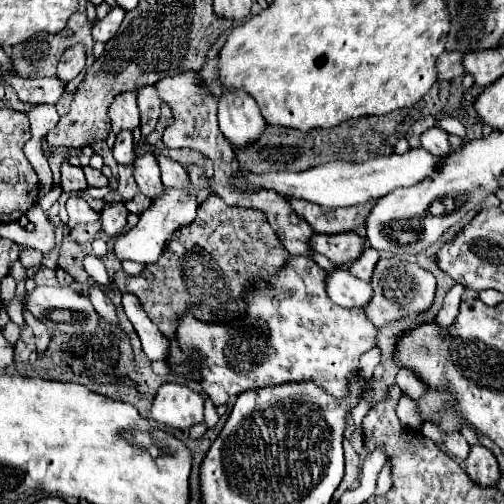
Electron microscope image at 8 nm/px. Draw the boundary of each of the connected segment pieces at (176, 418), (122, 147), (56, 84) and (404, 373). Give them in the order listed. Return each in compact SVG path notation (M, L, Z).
M162 383L152 403L152 417L160 425L188 431L204 421L204 399L188 385Z
M120 131L118 137L116 137L116 145L112 147L112 153L114 153L114 159L122 165L130 165L136 157L134 153L134 137L132 137L132 131Z
M44 77L44 79L22 79L20 87L16 89L20 101L40 105L40 103L58 103L58 99L64 95L66 83L62 83L58 77Z
M400 369L396 375L396 385L402 389L402 393L410 395L412 399L420 399L424 393L428 393L430 389L422 383L422 379L418 379L418 375L414 375L414 371L410 369Z

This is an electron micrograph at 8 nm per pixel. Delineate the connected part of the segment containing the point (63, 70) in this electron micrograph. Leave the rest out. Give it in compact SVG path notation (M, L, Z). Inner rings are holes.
M72 45L58 63L58 77L62 81L72 81L80 71L86 67L86 47L84 45Z

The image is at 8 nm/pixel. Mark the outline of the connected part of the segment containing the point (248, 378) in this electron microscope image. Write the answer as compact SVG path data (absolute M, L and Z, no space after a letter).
M290 257L288 263L290 265L286 265L270 283L260 283L260 287L248 293L248 311L244 319L238 319L232 325L218 325L202 323L192 315L184 315L178 325L176 339L182 351L188 355L200 353L200 369L204 375L202 389L216 407L236 399L248 389L298 381L314 381L328 395L344 399L348 395L348 379L358 371L360 355L376 347L378 329L368 321L362 309L342 309L334 305L334 301L326 295L326 271L318 267L312 257Z

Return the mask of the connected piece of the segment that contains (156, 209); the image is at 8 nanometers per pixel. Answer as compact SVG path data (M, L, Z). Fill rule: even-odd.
M192 165L188 167L188 175L190 175L190 181L194 183L194 191L190 193L188 189L170 189L166 187L164 193L160 197L154 197L152 199L152 207L146 209L144 213L140 213L140 221L136 227L132 227L126 235L122 237L116 237L114 245L112 245L112 253L118 261L136 261L136 263L142 263L142 265L150 265L150 263L156 263L162 255L162 251L166 249L166 243L170 237L174 237L174 233L192 223L194 217L196 217L196 209L198 209L198 203L196 203L196 189L202 189L202 187L208 187L208 179L204 177L202 173L202 167L198 165Z

